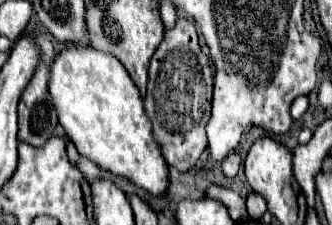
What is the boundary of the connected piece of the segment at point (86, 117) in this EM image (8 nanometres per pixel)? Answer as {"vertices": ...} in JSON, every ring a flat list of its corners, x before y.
{"vertices":[[68,47,56,55,56,61,50,67,50,95,56,105,58,121,62,123,66,135,76,145,78,153,90,161,94,161,100,169,110,171,112,175,120,175,130,179,134,185,146,189,150,195,158,197,168,191,170,177,168,165,164,163,164,155,160,145,152,137,152,123,142,107,142,97,128,71,114,55,96,51,92,47]]}

